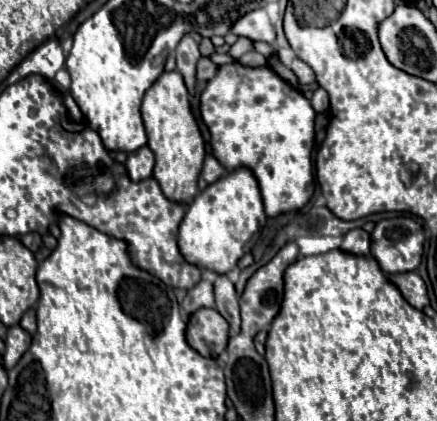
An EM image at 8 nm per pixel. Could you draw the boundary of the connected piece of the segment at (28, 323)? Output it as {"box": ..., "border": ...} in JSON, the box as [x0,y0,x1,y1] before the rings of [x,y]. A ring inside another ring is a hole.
{"box":[20,309,36,335],"border":[[[28,309],[28,311],[22,315],[22,319],[20,319],[20,327],[26,329],[30,335],[36,333],[36,311],[34,311],[34,309]]]}

